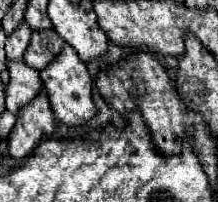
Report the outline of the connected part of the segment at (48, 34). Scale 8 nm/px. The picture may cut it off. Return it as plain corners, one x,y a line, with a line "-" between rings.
52,29
32,31
30,47
26,49
24,61
34,69
42,69
62,51
62,45
64,45
64,39

